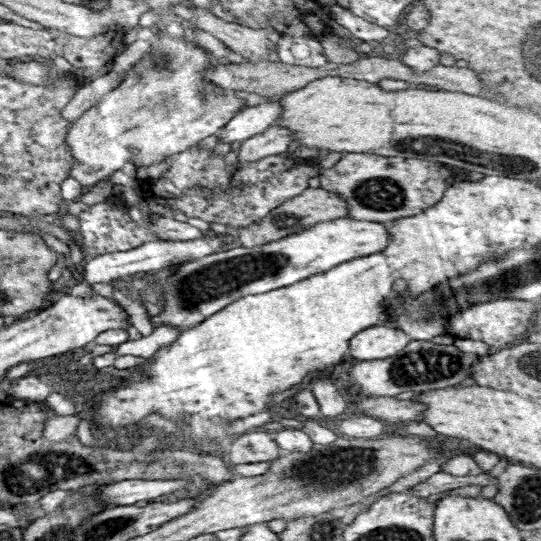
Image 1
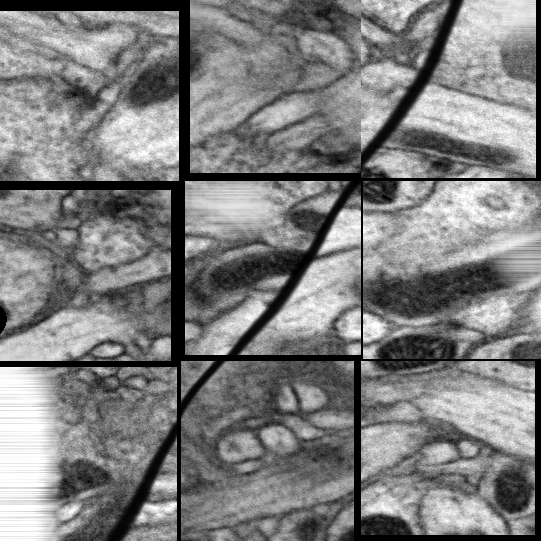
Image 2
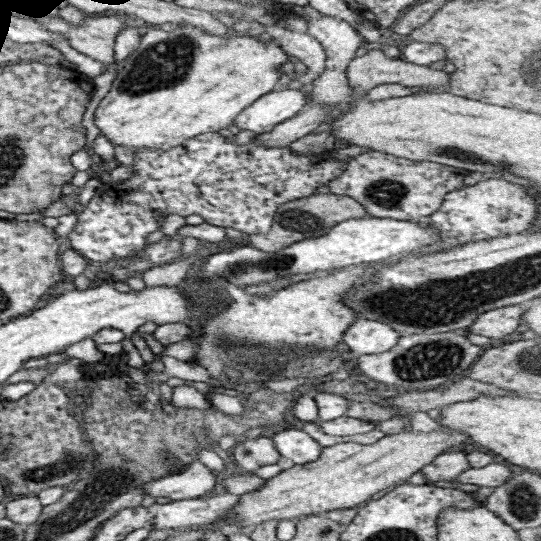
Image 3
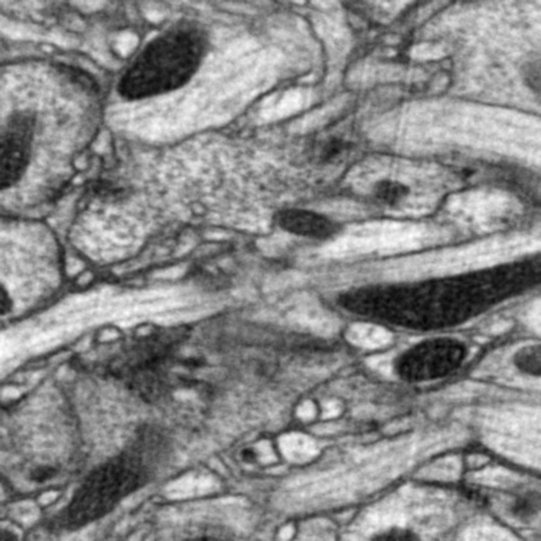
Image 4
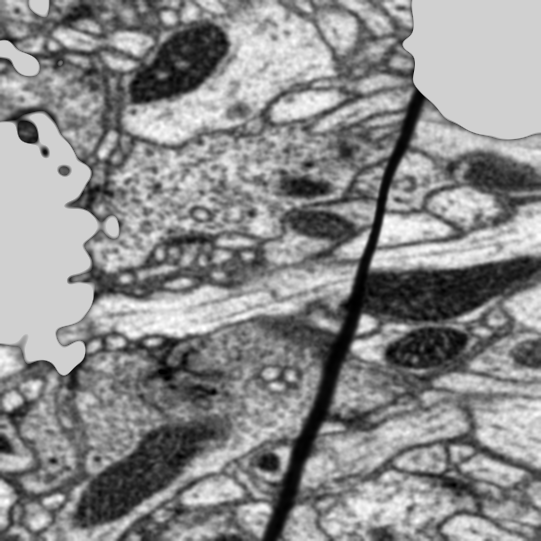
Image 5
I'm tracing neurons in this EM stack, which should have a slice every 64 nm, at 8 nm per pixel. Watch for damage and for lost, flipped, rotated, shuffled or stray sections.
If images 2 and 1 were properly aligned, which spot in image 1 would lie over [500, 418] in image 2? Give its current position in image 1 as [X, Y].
[515, 432]

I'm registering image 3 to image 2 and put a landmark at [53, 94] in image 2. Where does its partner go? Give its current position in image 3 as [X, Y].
[50, 80]

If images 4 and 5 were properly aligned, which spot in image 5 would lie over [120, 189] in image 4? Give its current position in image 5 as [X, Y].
[125, 195]

